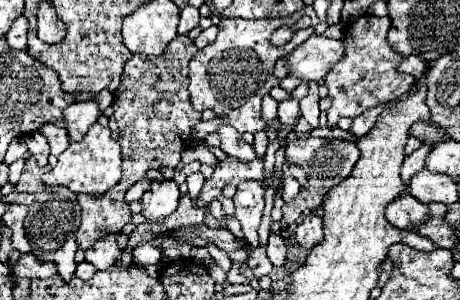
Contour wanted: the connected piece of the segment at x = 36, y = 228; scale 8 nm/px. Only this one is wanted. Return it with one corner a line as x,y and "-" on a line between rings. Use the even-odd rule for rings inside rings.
33,157
25,162
24,170
16,185
17,192
27,192
35,197
33,205
29,207
27,221
25,221
25,233
31,245
31,253
39,257
41,261
53,261
57,263
59,275
63,279
69,279
75,273
75,251
77,251
77,237
75,229
79,229
79,201
77,195
71,193
67,187
47,187
41,181
41,175
49,171
49,165
39,167

